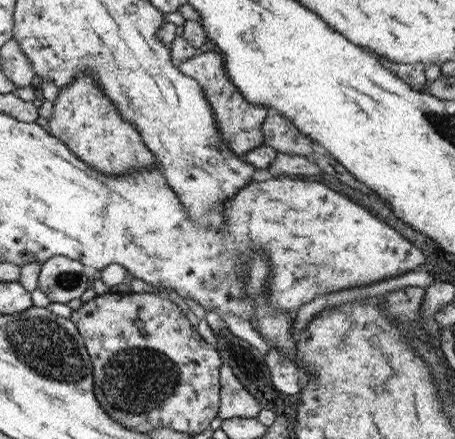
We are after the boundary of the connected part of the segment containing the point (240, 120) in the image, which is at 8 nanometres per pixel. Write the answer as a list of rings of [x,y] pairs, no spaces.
[[[215,51],[199,52],[192,58],[184,60],[179,69],[185,75],[200,83],[200,87],[202,87],[202,91],[204,91],[204,95],[206,95],[212,111],[214,111],[216,125],[218,125],[225,142],[236,155],[244,155],[264,145],[262,122],[272,112],[266,105],[252,104],[244,98],[244,95],[238,91],[236,85],[230,80],[224,68],[222,54]]]

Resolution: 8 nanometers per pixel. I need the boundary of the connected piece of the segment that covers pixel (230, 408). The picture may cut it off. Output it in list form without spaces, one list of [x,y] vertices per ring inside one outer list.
[[[223,365],[220,369],[219,380],[221,390],[217,418],[224,421],[232,418],[252,419],[258,417],[262,410],[260,403],[238,381],[232,367]]]

